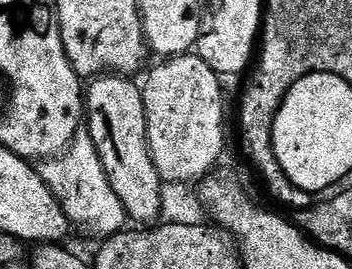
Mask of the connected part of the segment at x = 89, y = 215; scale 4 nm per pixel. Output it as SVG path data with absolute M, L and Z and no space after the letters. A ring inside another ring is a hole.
M85 129L76 132L71 146L62 155L44 160L37 170L47 187L54 193L67 219L76 228L85 227L93 233L99 233L101 237L115 235L126 228L129 220L124 205L109 185L96 146Z

